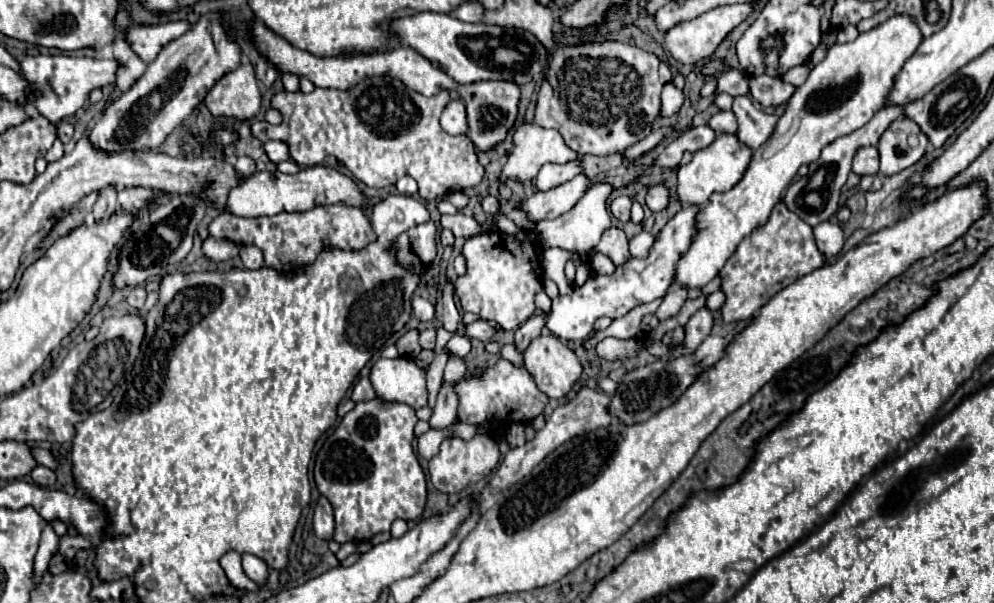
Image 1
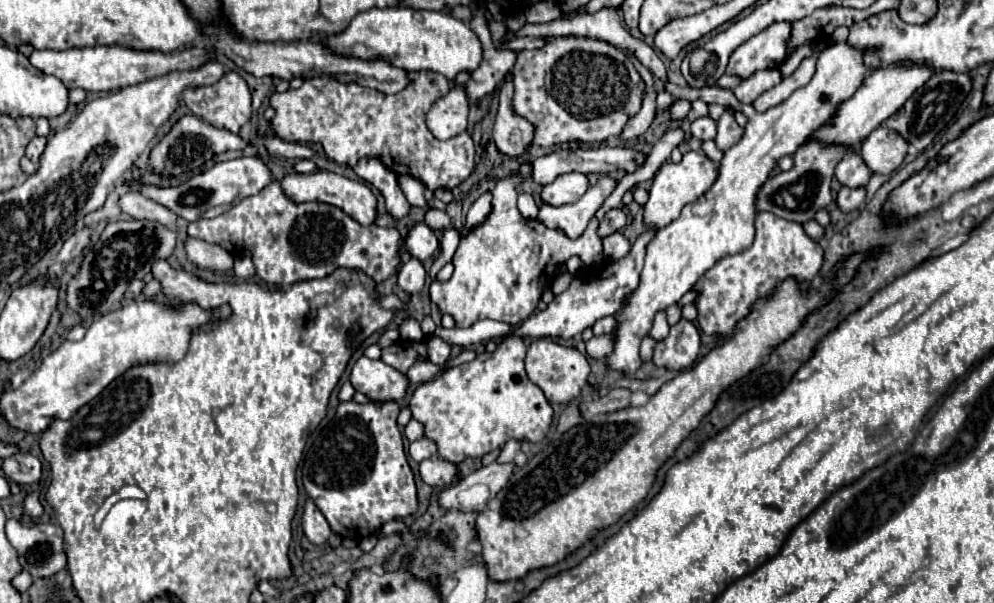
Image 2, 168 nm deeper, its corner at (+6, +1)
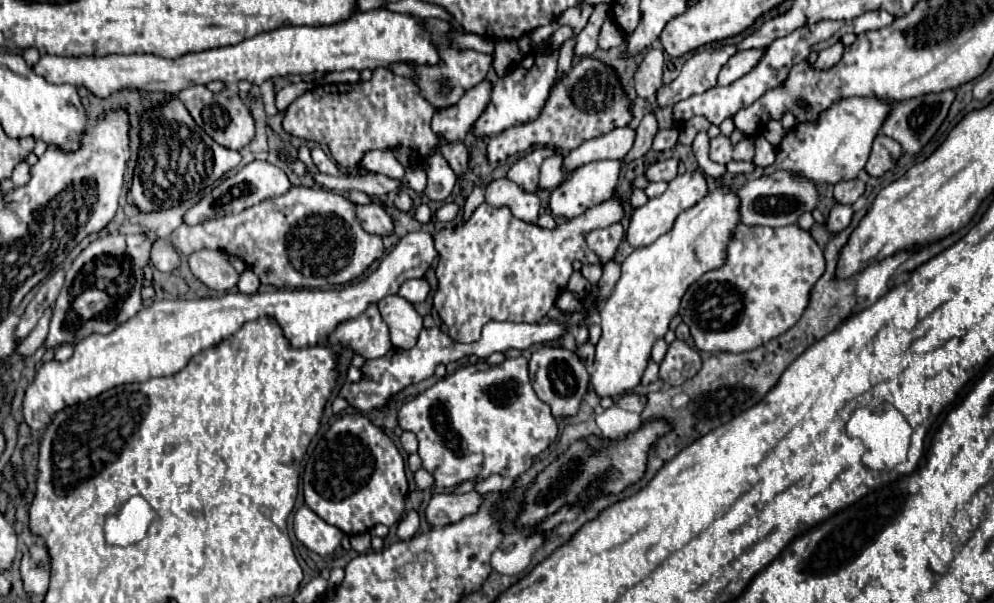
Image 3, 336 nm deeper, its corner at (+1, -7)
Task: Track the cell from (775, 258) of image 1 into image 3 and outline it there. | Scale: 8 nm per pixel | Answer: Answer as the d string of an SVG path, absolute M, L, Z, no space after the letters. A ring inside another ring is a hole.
M737 223L725 249L725 263L707 271L683 295L679 315L701 351L741 353L785 333L809 301L809 291L825 271L825 259L813 237L797 225L769 229Z

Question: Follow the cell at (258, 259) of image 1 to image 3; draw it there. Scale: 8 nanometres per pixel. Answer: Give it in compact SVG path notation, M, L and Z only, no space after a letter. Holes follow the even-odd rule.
M247 269L245 273L241 273L241 279L239 279L239 283L237 283L237 289L239 289L241 293L257 293L257 289L259 289L259 279L257 279L257 275L255 275L251 269Z

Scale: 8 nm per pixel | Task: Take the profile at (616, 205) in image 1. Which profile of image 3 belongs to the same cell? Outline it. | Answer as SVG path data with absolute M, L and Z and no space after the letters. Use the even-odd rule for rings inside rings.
M615 223L607 229L597 229L597 231L591 231L589 237L587 237L587 247L599 257L599 263L605 265L607 261L613 259L615 251L617 251L617 245L621 243L625 235L625 229L621 223Z

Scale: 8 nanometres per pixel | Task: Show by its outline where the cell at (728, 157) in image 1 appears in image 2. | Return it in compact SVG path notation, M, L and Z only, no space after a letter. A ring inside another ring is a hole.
M696 151L684 153L680 163L664 163L654 177L654 183L650 189L650 199L644 205L646 225L660 229L660 227L672 223L680 215L680 211L686 203L696 201L700 195L704 195L704 191L708 191L708 187L712 187L712 183L716 181L716 167L718 167L718 163L714 163L712 159L708 159L706 155L696 153Z

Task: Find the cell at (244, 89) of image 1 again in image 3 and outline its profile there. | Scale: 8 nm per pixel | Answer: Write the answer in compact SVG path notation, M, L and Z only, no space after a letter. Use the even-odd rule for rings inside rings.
M197 85L197 87L189 87L183 89L179 93L179 99L183 101L183 105L187 107L187 111L191 113L191 117L195 119L195 123L219 145L229 147L233 151L241 151L243 147L249 145L249 141L255 135L255 121L251 111L247 109L247 105L239 99L239 95L231 89L223 89L221 93L211 93L205 85Z

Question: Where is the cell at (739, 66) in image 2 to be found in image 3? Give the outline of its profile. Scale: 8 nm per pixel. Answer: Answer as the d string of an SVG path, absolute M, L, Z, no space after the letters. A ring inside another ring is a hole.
M749 49L749 51L739 51L737 55L733 55L729 59L729 63L719 71L717 75L717 85L729 85L733 83L735 79L739 79L741 75L749 73L757 61L761 59L763 55L763 49Z

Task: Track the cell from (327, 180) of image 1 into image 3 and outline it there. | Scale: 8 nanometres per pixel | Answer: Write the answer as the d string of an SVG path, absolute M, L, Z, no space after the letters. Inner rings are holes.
M379 203L357 205L357 217L367 233L381 235L381 237L393 233L393 221Z

